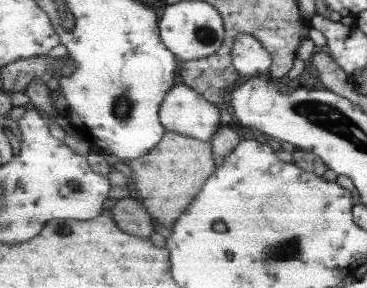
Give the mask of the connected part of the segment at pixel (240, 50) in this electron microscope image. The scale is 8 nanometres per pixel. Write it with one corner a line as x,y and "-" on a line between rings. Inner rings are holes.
240,32
234,42
231,55
236,69
244,80
271,75
274,57
254,34

